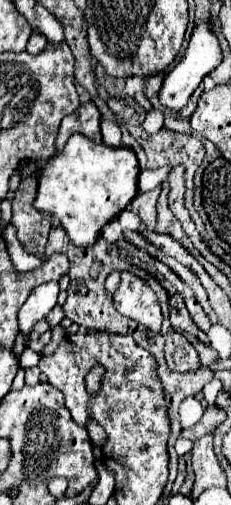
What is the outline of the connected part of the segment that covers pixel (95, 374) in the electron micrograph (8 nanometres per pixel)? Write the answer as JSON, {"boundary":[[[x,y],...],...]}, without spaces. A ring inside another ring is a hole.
{"boundary":[[[94,365],[88,375],[86,375],[86,389],[88,389],[88,395],[96,395],[100,391],[100,385],[102,385],[102,375],[104,375],[104,367],[102,365]]]}

